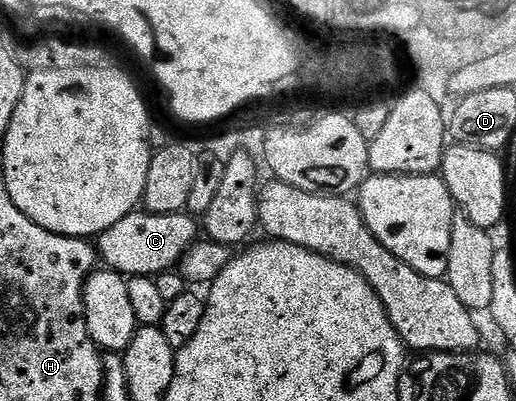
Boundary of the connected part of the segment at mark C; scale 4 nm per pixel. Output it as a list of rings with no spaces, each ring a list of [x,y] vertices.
[[[135,210],[120,218],[116,226],[108,226],[108,230],[104,230],[102,235],[97,237],[96,251],[99,261],[111,272],[118,272],[127,278],[155,277],[178,266],[182,256],[194,245],[199,236],[199,221],[185,211],[156,214]]]

